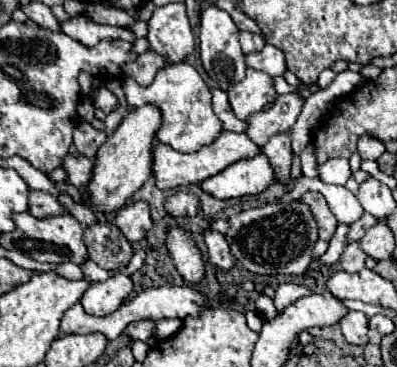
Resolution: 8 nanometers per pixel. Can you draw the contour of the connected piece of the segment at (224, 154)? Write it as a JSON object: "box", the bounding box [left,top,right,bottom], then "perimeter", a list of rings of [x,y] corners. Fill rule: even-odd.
{"box":[153,131,261,189],"perimeter":[[[223,131],[211,145],[205,145],[197,149],[195,153],[181,153],[175,151],[173,147],[167,145],[155,145],[153,149],[153,175],[157,179],[159,189],[171,189],[171,187],[181,187],[181,185],[191,185],[191,183],[201,183],[231,163],[237,163],[239,159],[251,159],[261,153],[261,147],[255,147],[251,139],[245,133],[233,133],[233,131]]]}

